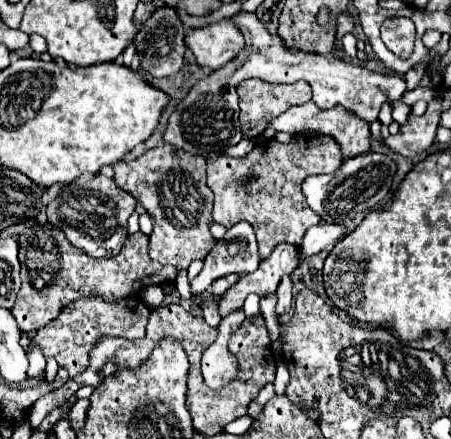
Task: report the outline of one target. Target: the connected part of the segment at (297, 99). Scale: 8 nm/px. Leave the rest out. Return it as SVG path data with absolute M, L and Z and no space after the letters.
M248 79L238 85L238 95L240 95L240 125L242 125L242 139L256 139L264 133L266 125L282 115L288 107L292 105L302 105L312 99L312 89L306 81L298 83L286 83L286 85L270 85L262 79Z

